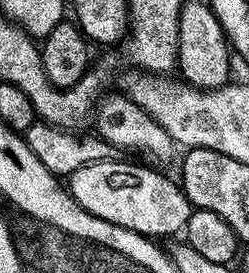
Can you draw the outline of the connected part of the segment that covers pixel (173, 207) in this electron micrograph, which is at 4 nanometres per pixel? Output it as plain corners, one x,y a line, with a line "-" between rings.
109,160
107,162
95,162
86,164
68,175
66,189
73,200
86,212
106,220
110,224
118,224
122,228
132,230
136,234
142,234
145,238
161,240
167,234
180,234
184,225
190,220
193,205
184,194
179,181
171,182
164,174
159,174
159,169
148,164
136,162
120,162
121,160

